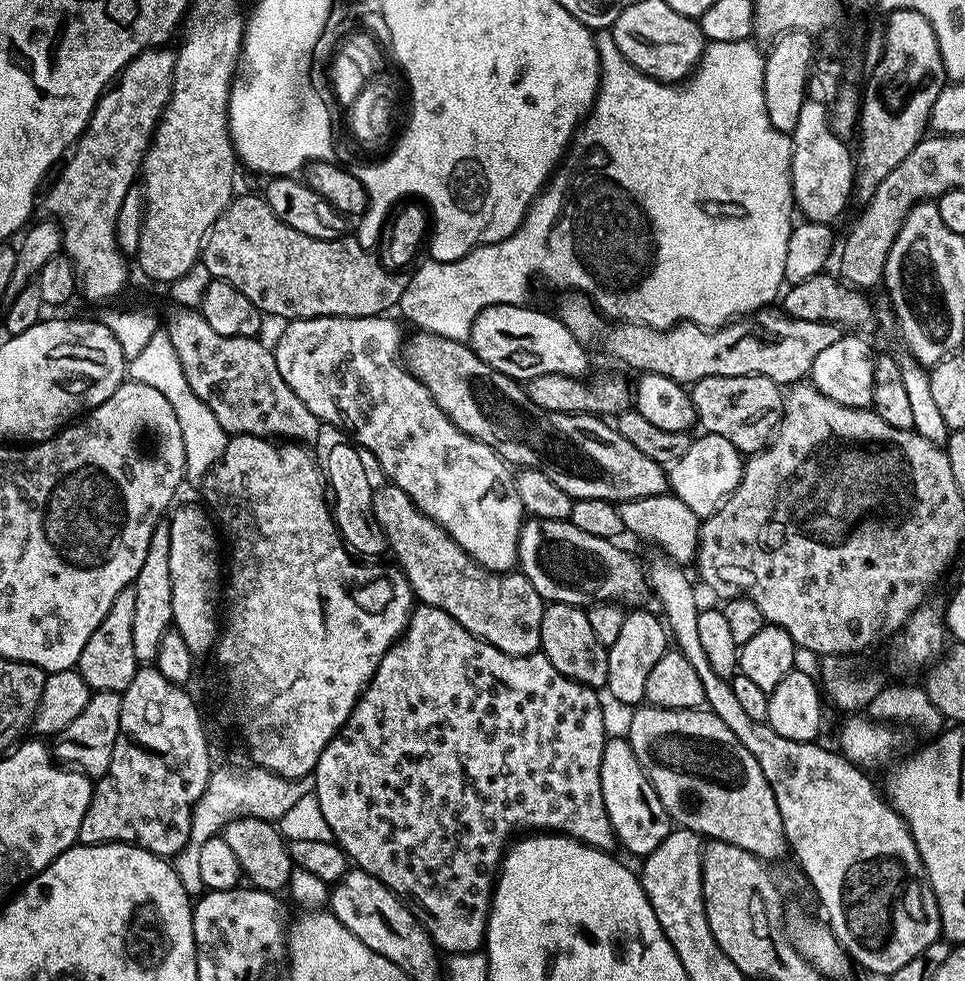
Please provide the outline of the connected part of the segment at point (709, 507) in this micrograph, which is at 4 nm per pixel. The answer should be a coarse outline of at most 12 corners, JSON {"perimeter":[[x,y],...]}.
{"perimeter":[[704,432],[667,469],[671,495],[701,518],[738,486],[745,457]]}

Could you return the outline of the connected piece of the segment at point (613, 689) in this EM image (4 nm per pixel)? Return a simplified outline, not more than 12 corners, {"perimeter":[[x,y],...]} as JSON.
{"perimeter":[[655,611],[625,615],[608,648],[606,692],[639,705],[670,648]]}

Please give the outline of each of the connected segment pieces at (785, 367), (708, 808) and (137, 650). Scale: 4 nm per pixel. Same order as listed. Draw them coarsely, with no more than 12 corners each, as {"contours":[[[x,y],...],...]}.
{"contours":[[[568,290],[561,322],[637,373],[799,384],[837,325],[761,310],[723,328],[608,322]],[[640,706],[626,739],[669,820],[789,851],[754,754],[704,708]],[[170,526],[150,538],[134,590],[134,654],[155,661],[173,627]]]}

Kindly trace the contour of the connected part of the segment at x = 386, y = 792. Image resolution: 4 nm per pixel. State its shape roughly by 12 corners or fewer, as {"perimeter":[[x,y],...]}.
{"perimeter":[[413,607],[322,750],[359,871],[477,951],[517,834],[612,850],[597,689]]}

